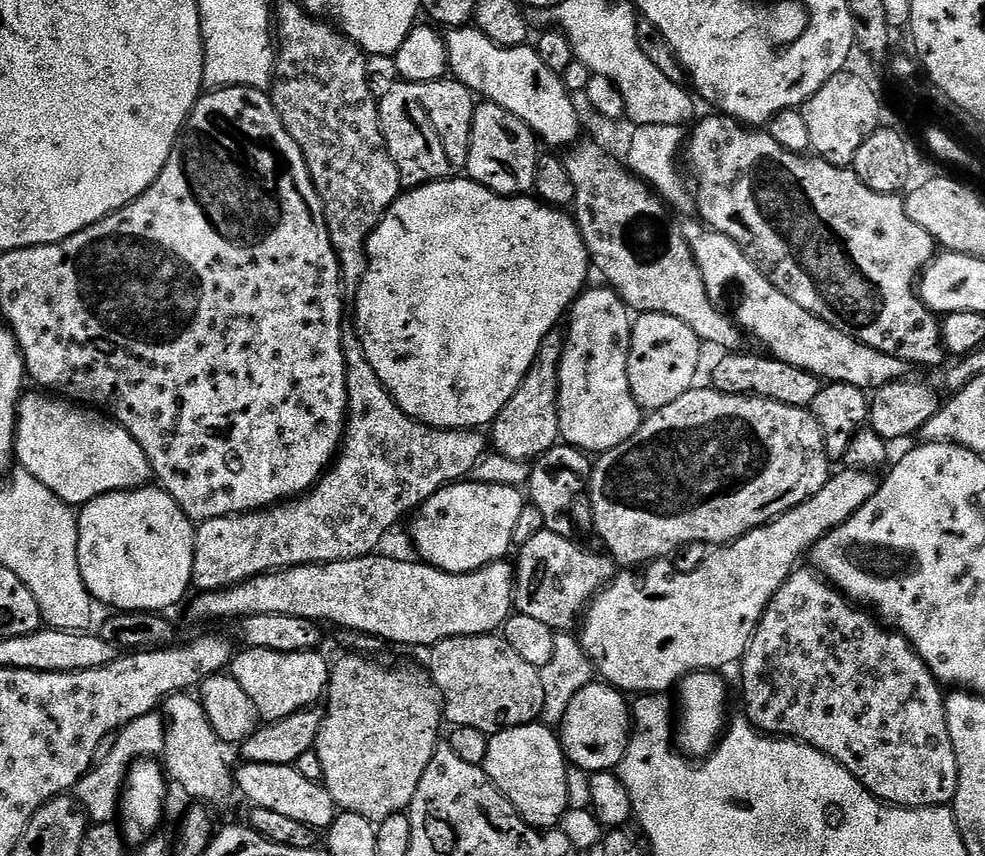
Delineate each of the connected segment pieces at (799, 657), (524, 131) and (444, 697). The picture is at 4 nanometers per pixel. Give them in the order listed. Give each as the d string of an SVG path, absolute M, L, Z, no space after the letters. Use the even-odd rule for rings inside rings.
M815 570L809 572L793 571L774 594L770 606L764 611L764 617L756 627L754 638L744 655L738 671L744 679L744 712L748 723L755 726L757 732L766 736L778 736L789 740L801 740L817 748L822 754L834 758L854 778L858 778L860 785L869 794L885 804L897 808L943 808L951 805L954 794L958 790L958 762L954 758L954 742L950 742L950 730L946 726L945 693L932 671L922 662L922 658L912 648L912 644L899 631L889 630L875 615L869 614L863 607L857 606L849 600L839 588L828 583L821 573Z
M477 103L476 113L472 115L472 133L470 134L466 169L467 175L471 179L500 196L523 196L531 193L536 187L536 171L541 155L536 135L526 126L526 122L522 122L517 116L510 114L510 110L502 110L502 106L497 104Z
M503 635L459 636L432 645L427 649L428 665L426 671L437 692L440 693L442 716L449 725L461 728L474 726L474 730L482 730L489 734L510 730L514 726L530 724L541 719L543 710L543 688L541 669L530 666L508 643Z

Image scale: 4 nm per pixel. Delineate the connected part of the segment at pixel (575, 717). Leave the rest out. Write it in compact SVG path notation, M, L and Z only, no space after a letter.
M593 682L578 690L558 725L560 745L564 747L569 765L576 765L589 774L619 769L628 749L631 730L629 701L625 693L607 682Z

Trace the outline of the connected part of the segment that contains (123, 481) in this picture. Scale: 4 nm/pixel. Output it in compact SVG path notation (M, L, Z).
M32 391L21 396L16 407L15 459L58 499L69 506L83 506L111 492L145 487L153 479L142 446L118 421L99 410Z

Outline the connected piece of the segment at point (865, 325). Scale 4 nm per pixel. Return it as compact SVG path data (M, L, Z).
M715 115L708 116L705 120L703 118L697 119L691 125L682 149L682 160L686 165L687 175L690 180L690 175L692 175L692 180L696 183L694 208L695 211L700 211L699 219L716 232L726 234L726 238L733 240L755 262L758 270L762 270L762 274L766 274L766 278L770 278L770 282L774 282L774 286L778 290L782 290L782 294L786 294L786 298L794 298L794 302L798 302L798 306L802 306L802 310L810 310L810 314L822 318L822 322L830 322L830 326L834 326L834 330L842 330L842 334L850 334L850 338L854 338L882 354L890 354L894 358L905 360L910 366L925 364L926 367L932 368L935 364L946 360L944 342L940 335L941 321L938 319L937 313L932 312L920 301L917 288L918 277L926 265L937 255L938 245L930 234L926 234L926 230L922 230L922 226L918 226L918 222L914 222L914 218L910 218L906 214L905 197L900 194L895 196L878 194L874 190L870 190L870 186L863 184L851 167L839 168L820 159L815 154L791 152L778 142L774 142L774 138L766 130L753 130L751 127L741 124L739 120L733 120L731 116Z

